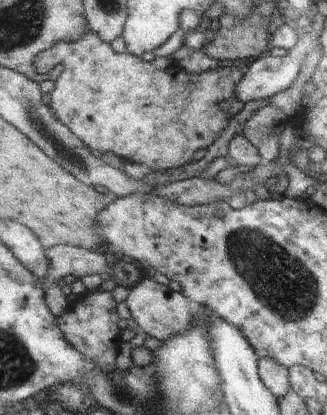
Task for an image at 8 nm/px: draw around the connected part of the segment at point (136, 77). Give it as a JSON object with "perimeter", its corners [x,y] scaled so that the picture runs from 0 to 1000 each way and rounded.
{"perimeter":[[[275,72],[239,101],[180,101],[128,135],[196,159],[190,178],[168,193],[165,214],[150,224],[168,282],[269,357],[343,366],[385,393],[437,393],[471,412],[575,395],[606,361],[636,357],[670,330],[700,287],[664,251],[679,241],[722,239],[722,205],[740,193],[758,157],[749,145],[685,152],[673,169],[624,178],[575,178],[532,157],[483,166],[407,130],[349,125],[330,101]]]}

